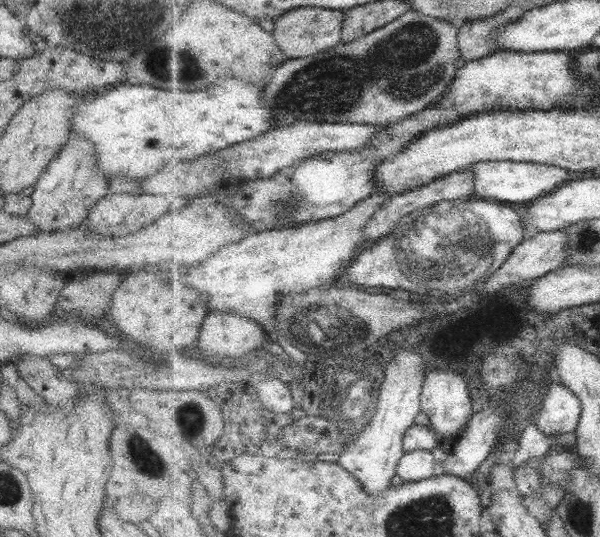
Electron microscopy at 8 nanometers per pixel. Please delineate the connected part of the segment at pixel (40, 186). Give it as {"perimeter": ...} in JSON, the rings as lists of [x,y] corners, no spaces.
{"perimeter":[[[70,134],[70,138],[57,150],[32,185],[32,204],[26,215],[39,233],[52,233],[83,225],[96,201],[109,192],[107,179],[96,161],[91,143],[83,136]]]}

